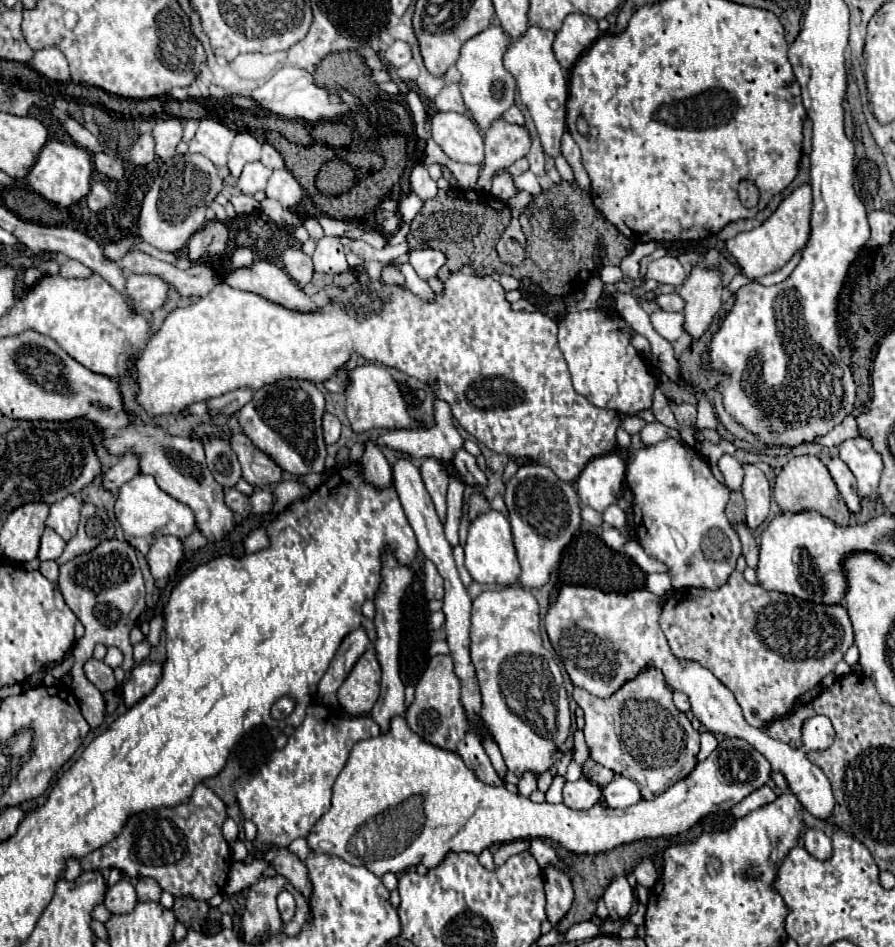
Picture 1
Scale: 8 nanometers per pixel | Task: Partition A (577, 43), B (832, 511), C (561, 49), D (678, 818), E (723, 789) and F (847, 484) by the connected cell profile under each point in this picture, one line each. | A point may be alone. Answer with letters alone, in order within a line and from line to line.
A C
B
D E
F

